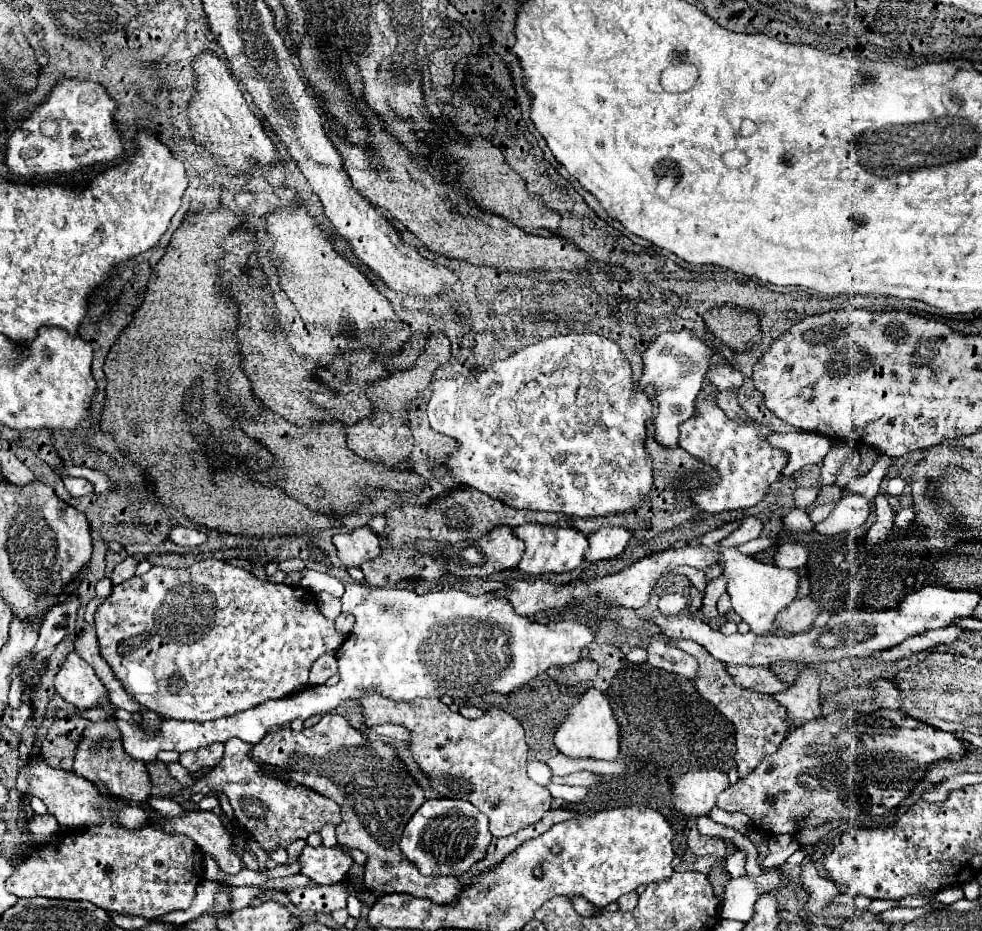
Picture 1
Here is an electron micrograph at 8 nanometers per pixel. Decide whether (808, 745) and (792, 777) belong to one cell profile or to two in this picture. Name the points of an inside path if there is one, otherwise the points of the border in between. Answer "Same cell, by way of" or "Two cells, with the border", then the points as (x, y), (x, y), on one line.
Same cell, by way of (788, 754)

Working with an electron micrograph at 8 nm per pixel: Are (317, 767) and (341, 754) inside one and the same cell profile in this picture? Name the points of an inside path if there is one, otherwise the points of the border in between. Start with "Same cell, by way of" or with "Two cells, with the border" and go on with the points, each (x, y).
Same cell, by way of (329, 763)

